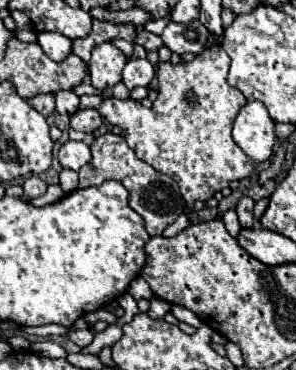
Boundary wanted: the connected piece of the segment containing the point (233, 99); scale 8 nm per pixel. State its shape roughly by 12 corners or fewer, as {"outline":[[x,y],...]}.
{"outline":[[216,44],[158,64],[150,108],[98,112],[188,206],[254,168],[232,140],[246,98]]}

